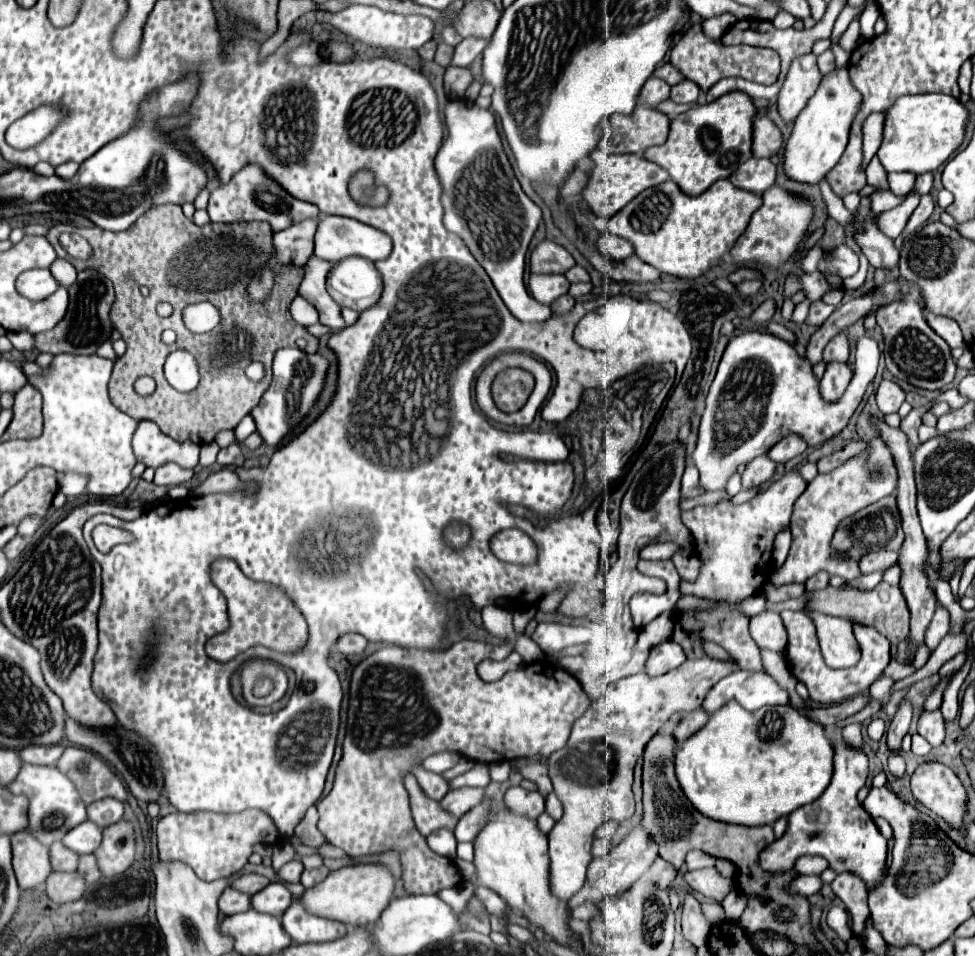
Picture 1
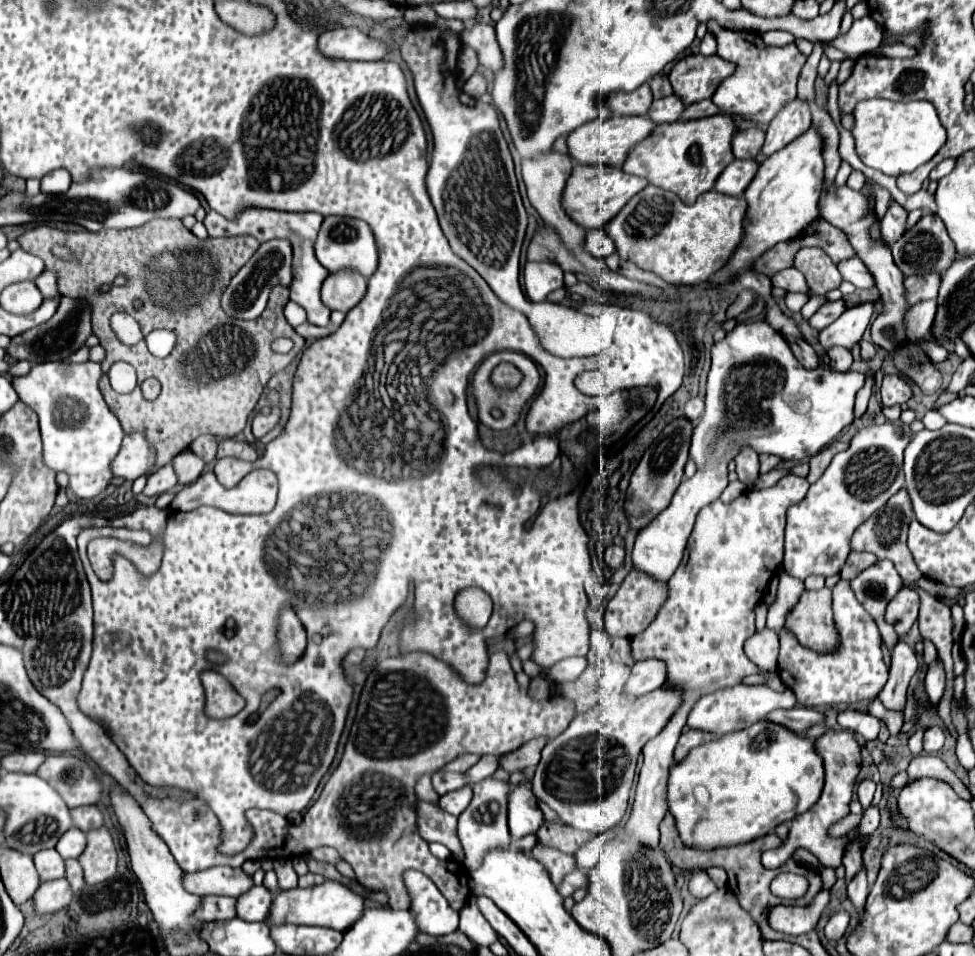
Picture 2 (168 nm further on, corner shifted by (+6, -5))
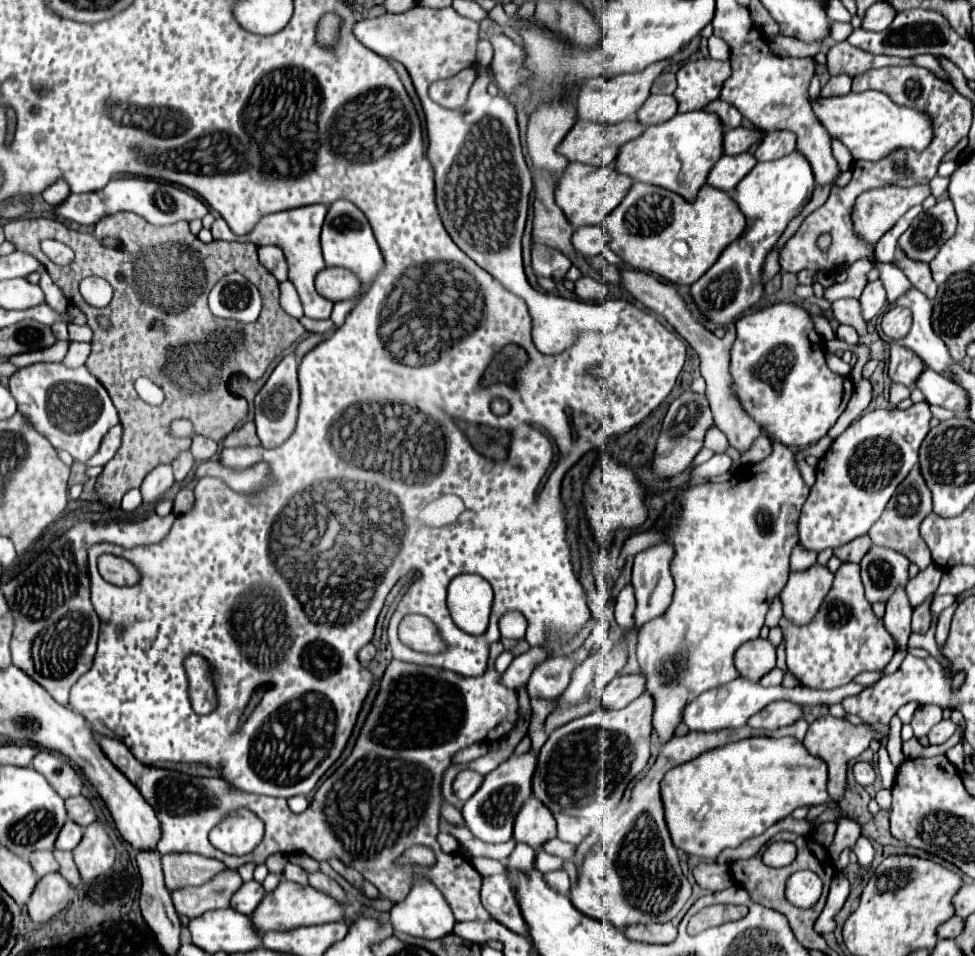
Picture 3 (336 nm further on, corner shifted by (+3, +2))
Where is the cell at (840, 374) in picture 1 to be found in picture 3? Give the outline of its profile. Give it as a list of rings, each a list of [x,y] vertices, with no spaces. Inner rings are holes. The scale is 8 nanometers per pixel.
[[[839,326],[835,334],[837,334],[837,338],[839,338],[839,340],[847,342],[849,346],[857,344],[857,340],[859,340],[859,334],[857,334],[857,332],[855,332],[851,326]]]

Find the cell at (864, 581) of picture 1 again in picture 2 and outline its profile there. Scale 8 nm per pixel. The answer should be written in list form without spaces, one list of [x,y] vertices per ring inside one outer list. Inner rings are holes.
[[[876,561],[872,567],[862,571],[852,581],[856,599],[860,605],[874,617],[882,639],[886,641],[888,649],[892,649],[898,641],[898,635],[892,625],[886,623],[884,613],[890,599],[898,593],[898,589],[904,587],[902,577],[898,577],[898,571],[894,569],[892,561]]]

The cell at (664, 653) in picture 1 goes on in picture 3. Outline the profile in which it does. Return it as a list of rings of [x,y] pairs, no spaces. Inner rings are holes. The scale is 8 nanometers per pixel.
[[[643,672],[613,678],[603,692],[603,698],[601,698],[603,706],[605,708],[625,708],[631,700],[635,700],[637,696],[643,694],[645,682],[647,680],[645,680]]]

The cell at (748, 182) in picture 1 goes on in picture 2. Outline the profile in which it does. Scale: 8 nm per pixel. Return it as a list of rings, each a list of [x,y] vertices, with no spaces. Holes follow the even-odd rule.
[[[732,161],[716,179],[714,189],[724,195],[740,197],[758,171],[756,161]]]

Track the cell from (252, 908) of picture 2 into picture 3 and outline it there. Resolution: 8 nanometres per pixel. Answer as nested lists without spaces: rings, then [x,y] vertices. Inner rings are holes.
[[[257,880],[245,882],[235,892],[235,896],[231,898],[231,908],[241,912],[241,914],[253,914],[255,908],[261,904],[263,896],[265,896],[265,890],[263,890],[263,886]]]

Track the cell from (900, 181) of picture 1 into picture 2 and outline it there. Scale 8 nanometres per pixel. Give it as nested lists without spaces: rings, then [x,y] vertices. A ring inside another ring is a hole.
[[[892,203],[888,213],[884,215],[884,219],[880,221],[882,241],[886,241],[886,245],[892,245],[894,241],[898,241],[904,235],[906,219],[908,219],[908,211],[904,211],[898,203]]]

